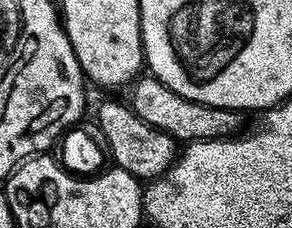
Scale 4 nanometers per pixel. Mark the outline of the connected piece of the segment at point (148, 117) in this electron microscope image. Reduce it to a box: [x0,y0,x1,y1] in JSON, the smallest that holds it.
[128,74,243,144]

